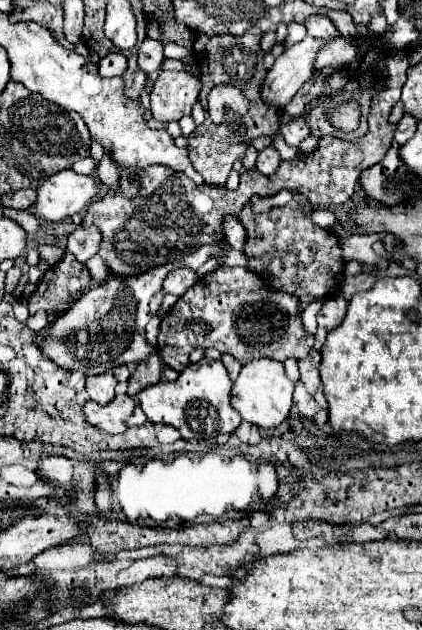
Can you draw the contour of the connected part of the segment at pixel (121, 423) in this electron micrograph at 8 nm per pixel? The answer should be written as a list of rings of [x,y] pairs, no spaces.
[[[126,393],[116,395],[108,405],[98,405],[94,401],[88,401],[84,407],[86,421],[90,421],[94,427],[104,429],[108,433],[124,433],[126,421],[134,413],[136,401],[128,397]]]

